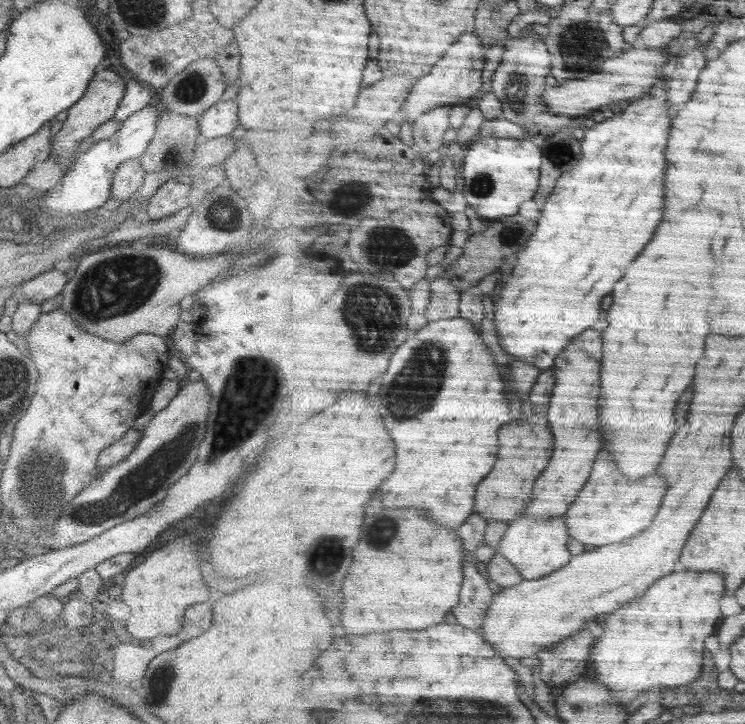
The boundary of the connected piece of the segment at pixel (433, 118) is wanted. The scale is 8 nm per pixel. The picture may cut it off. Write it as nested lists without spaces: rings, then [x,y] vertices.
[[[454,105],[440,106],[426,113],[426,116],[418,118],[414,122],[414,144],[418,144],[426,154],[440,150],[444,146],[444,137],[448,129],[452,127],[452,109]]]

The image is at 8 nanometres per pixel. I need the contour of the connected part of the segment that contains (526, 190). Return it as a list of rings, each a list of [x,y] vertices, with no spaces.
[[[474,138],[466,152],[463,176],[463,195],[480,218],[493,222],[517,216],[524,202],[534,200],[541,190],[542,148],[532,140],[514,138]]]

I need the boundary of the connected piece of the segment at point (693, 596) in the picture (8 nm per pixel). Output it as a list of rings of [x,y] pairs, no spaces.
[[[683,570],[678,574],[662,578],[658,584],[654,584],[646,596],[632,600],[620,610],[606,616],[603,621],[604,635],[594,645],[590,661],[594,669],[585,674],[585,680],[603,683],[612,688],[612,694],[618,698],[620,704],[625,705],[636,698],[640,698],[644,692],[650,692],[652,688],[676,688],[688,686],[698,682],[704,674],[704,652],[706,640],[716,634],[718,622],[722,615],[722,606],[718,602],[726,596],[728,584],[726,576],[722,572],[700,572]]]

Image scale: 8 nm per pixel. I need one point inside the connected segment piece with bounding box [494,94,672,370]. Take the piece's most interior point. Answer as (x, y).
(602, 216)

